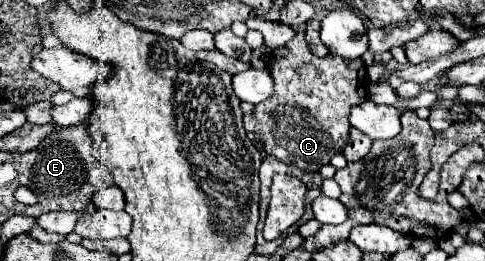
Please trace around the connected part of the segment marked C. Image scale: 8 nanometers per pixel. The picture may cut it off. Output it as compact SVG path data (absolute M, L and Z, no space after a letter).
M298 30L296 38L286 46L290 48L290 54L284 60L268 60L276 84L274 94L256 104L252 114L244 116L244 128L246 132L260 134L266 152L274 154L280 162L314 172L328 164L330 158L342 152L344 144L348 144L348 112L352 104L360 104L368 98L368 74L362 60L340 60L340 56L332 54L320 58L312 54L304 30Z

